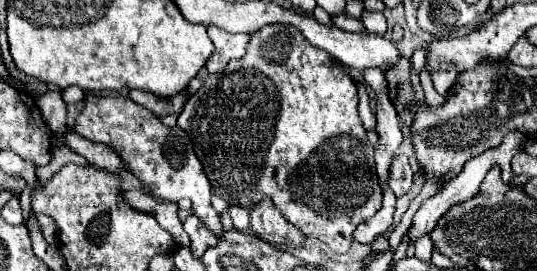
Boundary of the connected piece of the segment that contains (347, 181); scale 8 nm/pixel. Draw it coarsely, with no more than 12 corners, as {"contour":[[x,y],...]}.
{"contour":[[252,35],[178,125],[214,195],[338,255],[382,207],[358,87]]}

